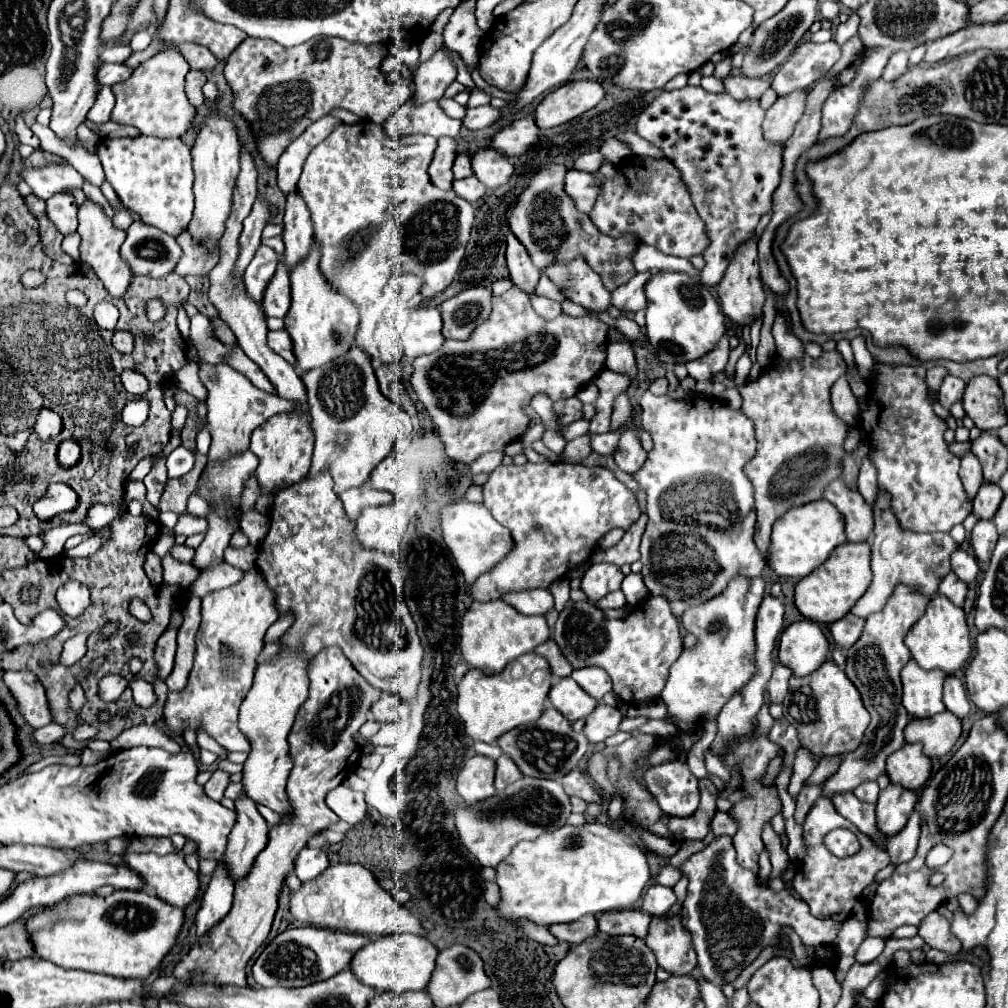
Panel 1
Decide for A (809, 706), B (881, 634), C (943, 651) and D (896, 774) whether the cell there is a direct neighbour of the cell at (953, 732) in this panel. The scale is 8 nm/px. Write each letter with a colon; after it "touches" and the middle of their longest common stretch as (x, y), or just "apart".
A: apart
B: touches (904, 729)
C: apart
D: touches (922, 750)

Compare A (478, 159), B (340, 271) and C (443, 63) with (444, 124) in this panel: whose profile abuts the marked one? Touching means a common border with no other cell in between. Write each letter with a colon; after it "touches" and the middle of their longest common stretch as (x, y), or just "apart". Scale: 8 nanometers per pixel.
A: apart
B: touches (407, 135)
C: touches (425, 100)

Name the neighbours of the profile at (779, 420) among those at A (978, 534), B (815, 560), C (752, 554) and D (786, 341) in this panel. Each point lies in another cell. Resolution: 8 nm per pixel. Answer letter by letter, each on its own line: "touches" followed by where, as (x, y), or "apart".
A: apart
B: touches (784, 513)
C: touches (752, 457)
D: touches (790, 359)

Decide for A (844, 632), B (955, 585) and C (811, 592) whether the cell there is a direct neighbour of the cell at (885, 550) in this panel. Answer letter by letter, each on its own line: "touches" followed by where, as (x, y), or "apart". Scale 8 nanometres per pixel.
A: touches (857, 615)
B: touches (941, 580)
C: touches (871, 578)

